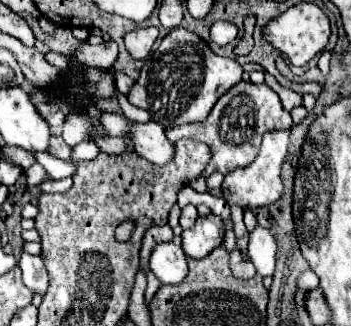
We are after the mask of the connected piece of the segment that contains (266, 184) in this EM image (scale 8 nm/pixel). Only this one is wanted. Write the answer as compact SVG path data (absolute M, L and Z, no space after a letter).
M274 130L266 132L262 136L262 146L252 164L246 168L236 168L234 172L226 174L222 182L222 196L226 198L228 204L236 206L268 206L274 204L276 200L282 198L284 194L284 184L282 184L282 164L288 154L288 144L290 144L290 132L288 130Z

